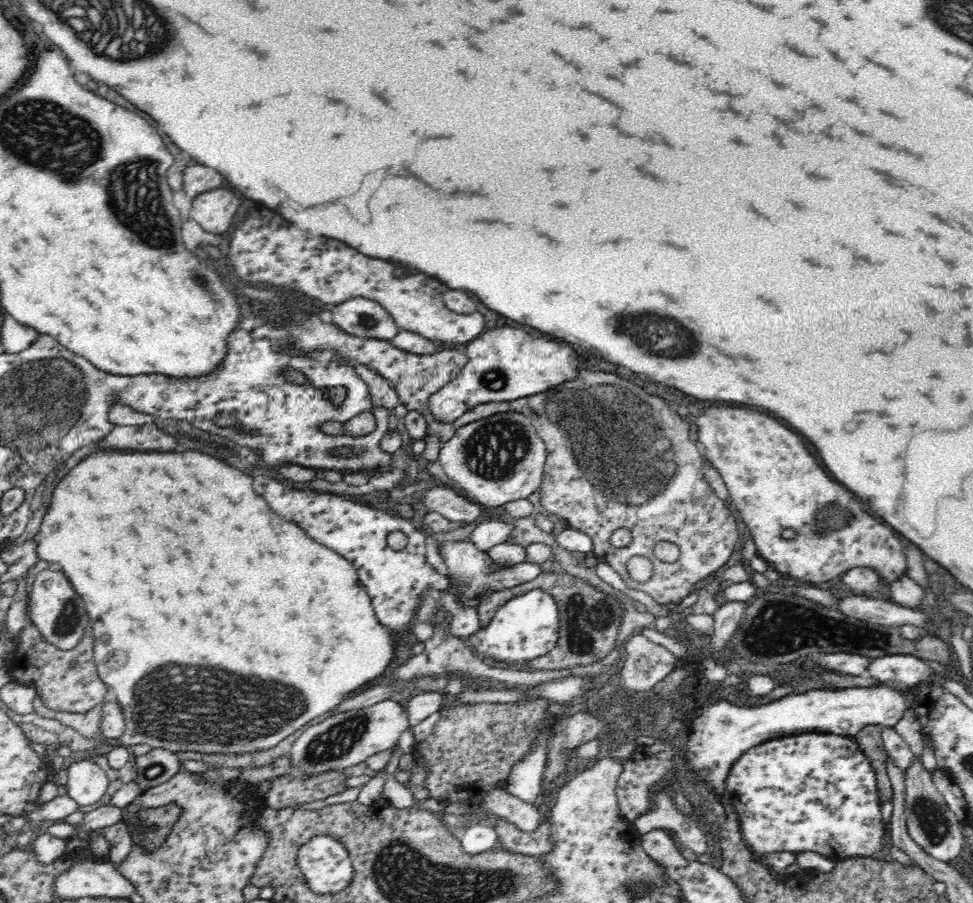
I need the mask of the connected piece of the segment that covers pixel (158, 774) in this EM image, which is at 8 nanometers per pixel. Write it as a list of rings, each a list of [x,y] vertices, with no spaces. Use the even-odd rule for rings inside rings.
[[[167,746],[153,748],[148,753],[137,756],[134,764],[133,781],[142,790],[164,784],[170,780],[180,768],[180,755],[168,750]]]

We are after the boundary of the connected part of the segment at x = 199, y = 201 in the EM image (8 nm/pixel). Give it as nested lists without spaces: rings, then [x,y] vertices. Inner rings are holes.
[[[223,188],[212,189],[192,199],[192,207],[187,214],[207,233],[222,235],[228,231],[234,220],[240,200]]]

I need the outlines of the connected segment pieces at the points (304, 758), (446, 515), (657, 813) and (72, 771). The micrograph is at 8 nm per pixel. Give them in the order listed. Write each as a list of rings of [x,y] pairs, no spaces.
[[[391,698],[358,709],[336,714],[330,712],[311,726],[303,728],[302,734],[296,738],[289,752],[293,764],[289,774],[310,776],[326,770],[343,770],[348,766],[356,766],[364,763],[373,754],[394,746],[402,733],[411,729],[405,705]]]
[[[434,486],[423,497],[423,504],[432,512],[441,513],[445,522],[470,523],[482,516],[482,508],[454,493],[450,486]]]
[[[654,788],[656,810],[643,813],[634,820],[636,830],[646,834],[654,829],[673,831],[674,838],[685,846],[691,847],[696,854],[708,852],[708,842],[699,823],[690,816],[680,813],[672,803],[671,798],[662,789]]]
[[[82,760],[67,764],[68,781],[66,794],[78,803],[78,806],[93,808],[105,795],[108,777],[104,769],[99,768],[93,761]]]

